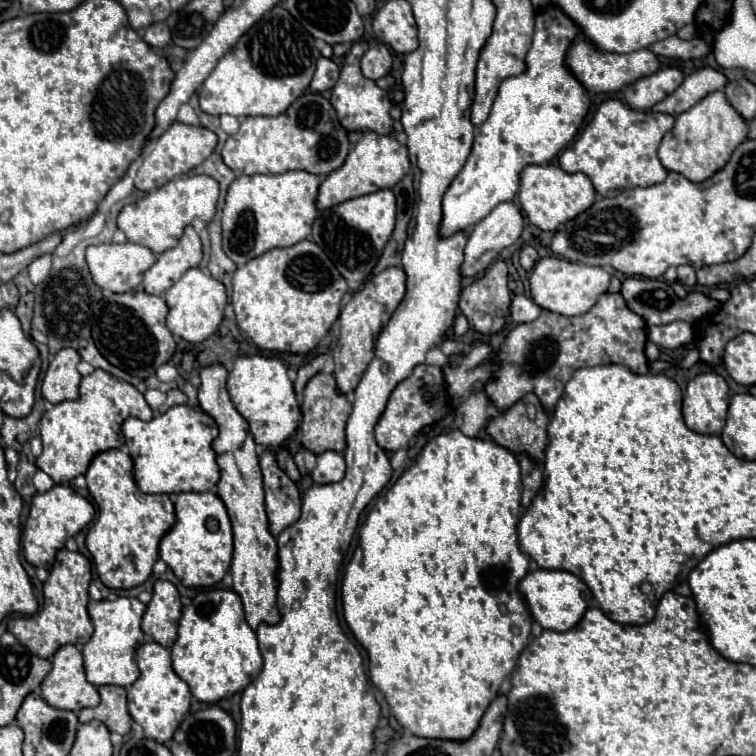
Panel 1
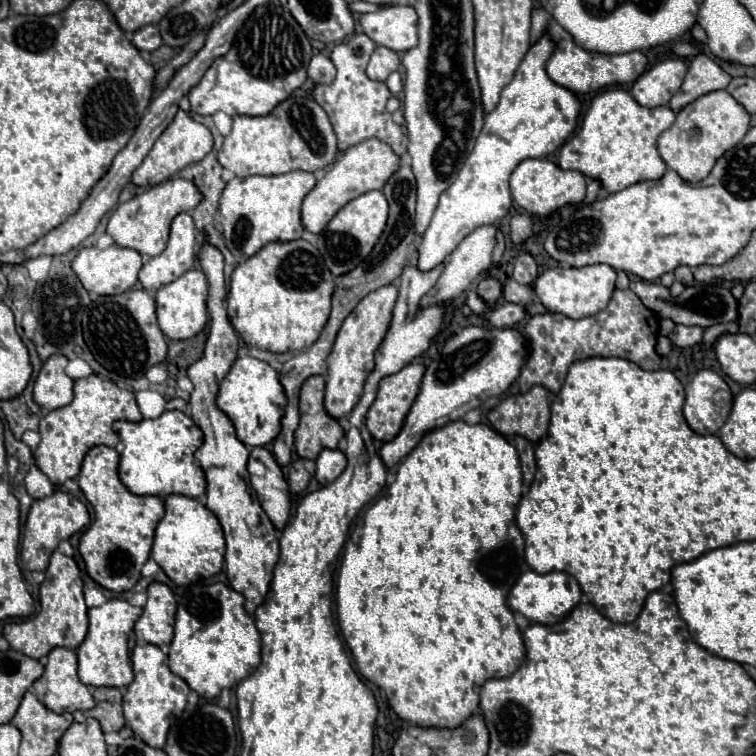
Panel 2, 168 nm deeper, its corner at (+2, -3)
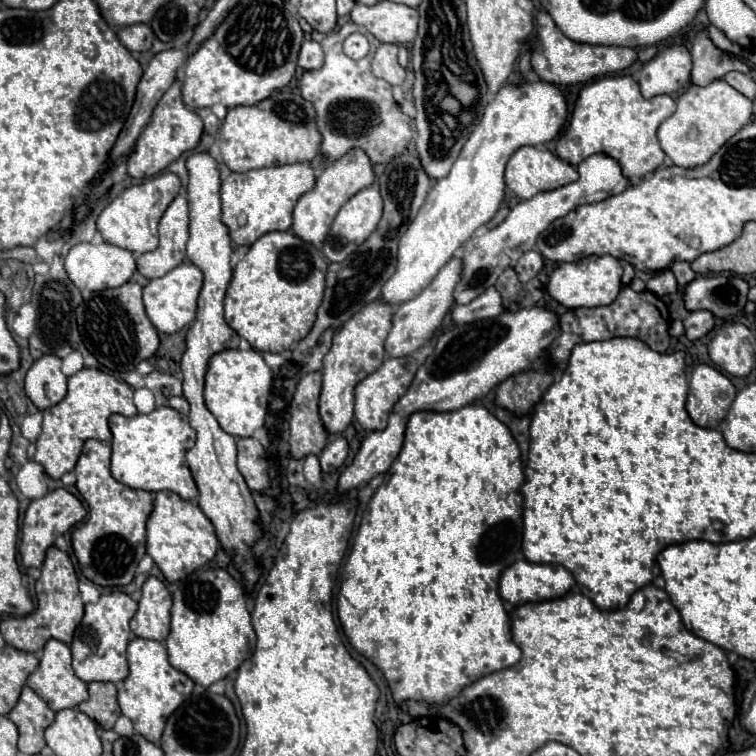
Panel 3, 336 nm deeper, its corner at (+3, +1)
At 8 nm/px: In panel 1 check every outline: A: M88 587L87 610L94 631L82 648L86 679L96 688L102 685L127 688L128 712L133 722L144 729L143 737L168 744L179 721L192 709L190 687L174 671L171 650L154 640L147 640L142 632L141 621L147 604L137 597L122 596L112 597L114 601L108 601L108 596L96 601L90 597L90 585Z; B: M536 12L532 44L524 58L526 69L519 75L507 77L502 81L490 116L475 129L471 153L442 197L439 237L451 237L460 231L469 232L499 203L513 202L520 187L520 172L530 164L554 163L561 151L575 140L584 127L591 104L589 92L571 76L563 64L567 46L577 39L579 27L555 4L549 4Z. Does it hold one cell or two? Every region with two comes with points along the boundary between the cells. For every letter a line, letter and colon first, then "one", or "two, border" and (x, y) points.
A: two, border (147, 640), (135, 650), (134, 658), (137, 664), (138, 675), (135, 681), (127, 688)
B: one

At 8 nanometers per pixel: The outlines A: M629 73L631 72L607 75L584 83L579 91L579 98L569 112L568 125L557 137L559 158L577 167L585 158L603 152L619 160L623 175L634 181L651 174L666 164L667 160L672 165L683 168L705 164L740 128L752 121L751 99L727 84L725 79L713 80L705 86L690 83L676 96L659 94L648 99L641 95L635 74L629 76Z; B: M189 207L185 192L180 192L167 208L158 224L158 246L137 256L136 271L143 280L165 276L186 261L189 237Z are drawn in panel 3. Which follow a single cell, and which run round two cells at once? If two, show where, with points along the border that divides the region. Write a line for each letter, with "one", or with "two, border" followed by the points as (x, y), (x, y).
A: two, border (675, 96), (674, 110), (658, 126), (656, 132), (660, 148), (667, 159)
B: one

